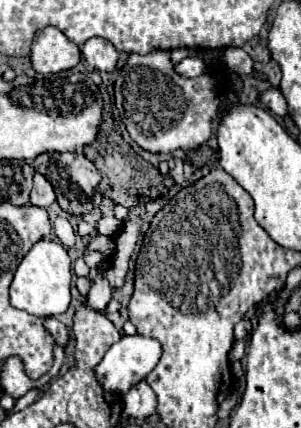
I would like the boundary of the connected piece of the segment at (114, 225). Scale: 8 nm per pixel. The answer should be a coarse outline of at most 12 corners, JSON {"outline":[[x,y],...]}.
{"outline":[[102,217],[98,233],[116,235],[120,221],[116,217]]}

